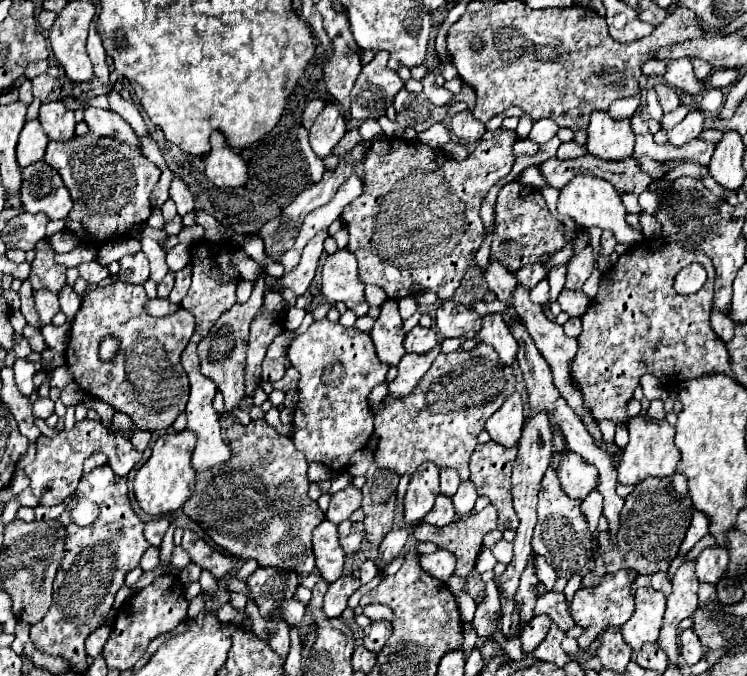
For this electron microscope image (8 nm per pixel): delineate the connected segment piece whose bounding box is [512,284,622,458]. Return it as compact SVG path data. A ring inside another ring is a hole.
M516 284L516 288L514 288L512 296L514 296L514 302L512 302L512 304L514 304L516 312L520 314L520 318L524 320L526 330L530 332L530 336L532 336L534 344L538 346L540 354L546 358L546 362L548 362L548 364L550 364L550 368L552 368L552 374L554 374L554 386L558 388L560 396L568 402L568 406L576 412L576 416L580 416L580 420L584 422L584 426L586 426L586 430L590 432L590 436L598 442L598 446L600 446L602 450L606 450L606 452L610 452L610 454L614 454L614 456L618 456L618 458L620 458L620 456L622 456L620 448L618 448L616 444L606 444L606 442L602 440L602 434L600 434L598 424L592 424L592 416L588 416L588 412L584 412L584 404L580 404L580 392L576 392L576 388L572 388L572 380L568 380L568 360L572 360L572 356L576 354L578 342L576 342L574 338L568 338L568 336L564 334L564 330L562 330L562 326L560 326L560 324L556 324L554 320L550 320L548 316L544 316L542 306L538 306L538 304L530 302L530 290L528 290L528 288L524 288L524 286Z

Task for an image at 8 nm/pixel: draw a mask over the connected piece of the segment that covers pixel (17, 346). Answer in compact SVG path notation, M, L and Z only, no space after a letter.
M14 334L14 346L11 352L9 352L5 357L5 366L12 366L14 361L18 357L22 357L22 359L27 359L31 352L32 349L26 338Z

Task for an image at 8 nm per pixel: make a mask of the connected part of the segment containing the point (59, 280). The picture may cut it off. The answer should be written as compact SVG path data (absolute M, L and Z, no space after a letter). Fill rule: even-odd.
M44 240L36 244L36 258L32 262L30 282L34 290L50 290L54 294L58 294L66 282L66 268L54 262L54 250Z

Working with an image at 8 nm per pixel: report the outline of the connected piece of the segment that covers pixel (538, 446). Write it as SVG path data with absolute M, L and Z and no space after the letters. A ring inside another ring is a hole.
M530 408L526 412L526 424L524 424L524 432L522 438L518 442L518 458L514 462L512 468L512 500L514 500L514 510L520 518L520 526L516 530L516 538L514 538L514 558L508 564L506 572L502 576L496 576L494 582L498 588L504 590L504 594L508 598L514 598L514 592L518 588L520 576L528 564L530 552L532 552L532 530L536 524L536 504L538 504L538 492L540 492L540 482L542 476L548 468L548 452L552 450L552 434L550 434L550 424L548 424L548 416L546 410L542 408Z

